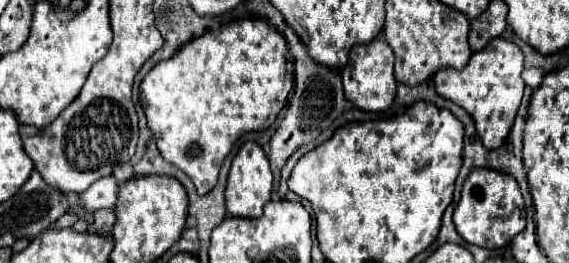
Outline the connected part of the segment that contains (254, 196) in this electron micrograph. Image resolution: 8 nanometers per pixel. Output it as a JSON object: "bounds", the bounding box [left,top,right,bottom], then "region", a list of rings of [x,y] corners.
{"bounds":[226,142,272,218],"region":[[[244,142],[240,152],[232,160],[232,168],[228,174],[228,186],[226,186],[226,208],[232,216],[242,218],[260,218],[262,208],[270,200],[272,194],[272,170],[270,162],[260,148],[258,142]]]}

